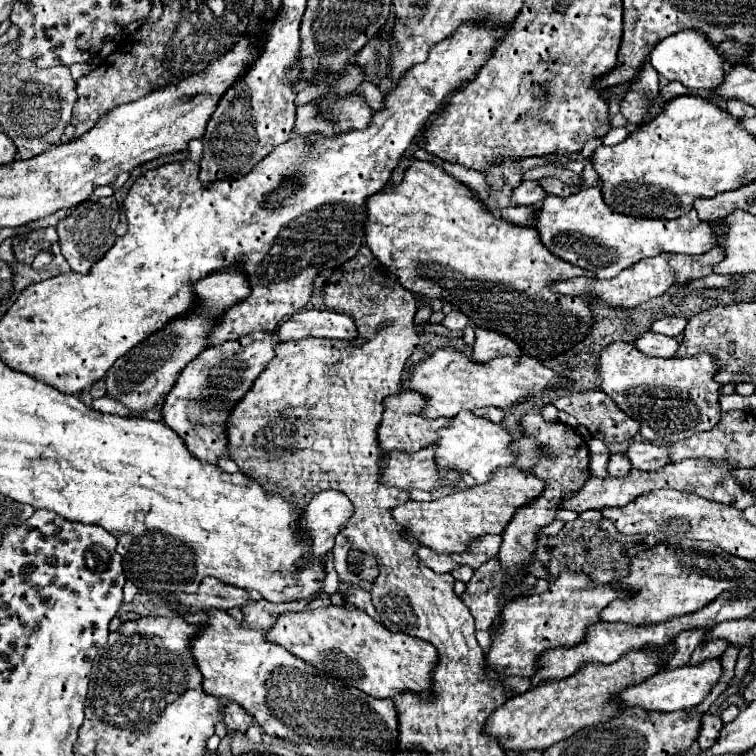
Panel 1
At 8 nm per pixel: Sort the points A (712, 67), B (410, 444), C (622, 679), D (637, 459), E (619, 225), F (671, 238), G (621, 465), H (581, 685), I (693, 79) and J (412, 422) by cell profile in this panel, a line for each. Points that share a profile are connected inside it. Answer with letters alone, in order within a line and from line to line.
A I
B J
C H
D
E F
G

